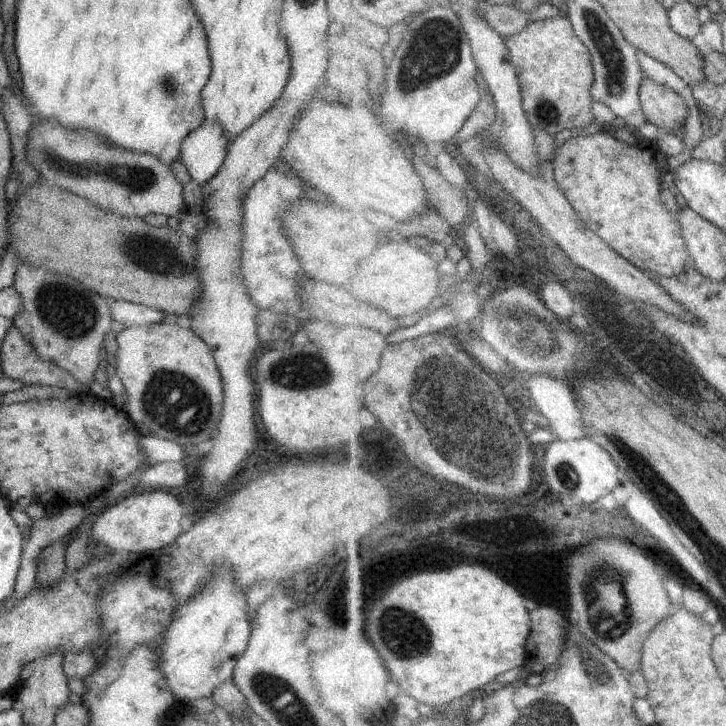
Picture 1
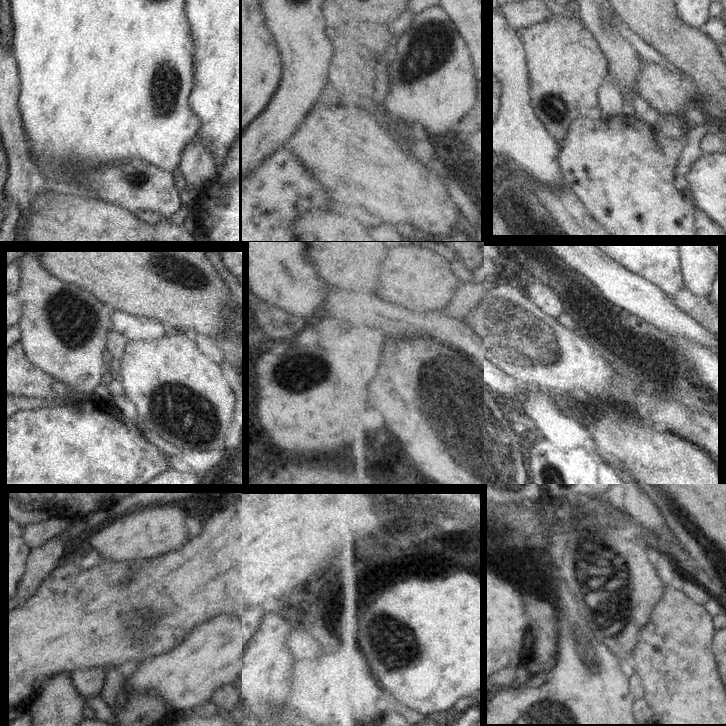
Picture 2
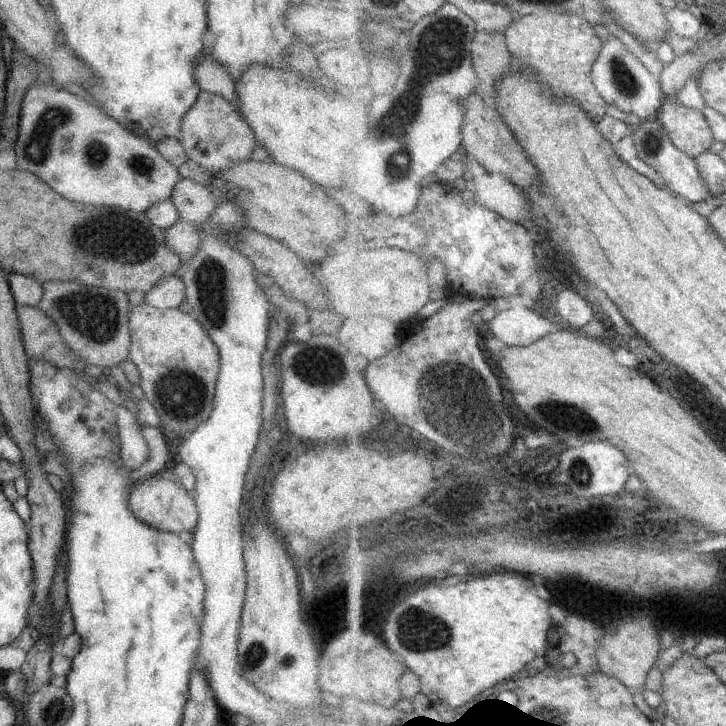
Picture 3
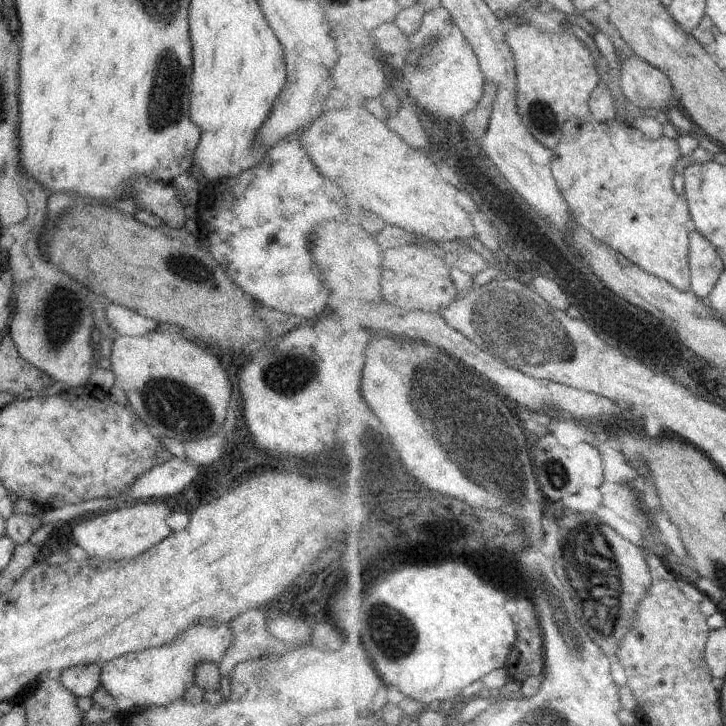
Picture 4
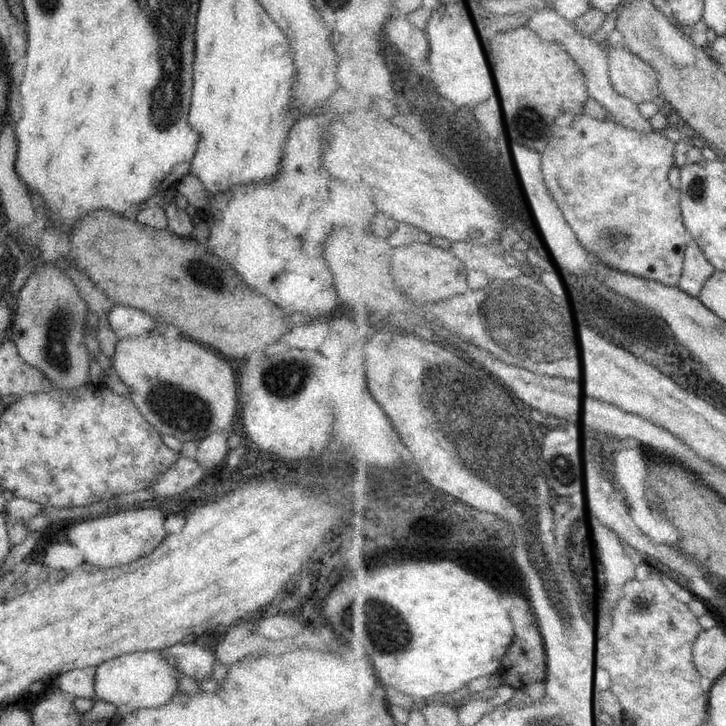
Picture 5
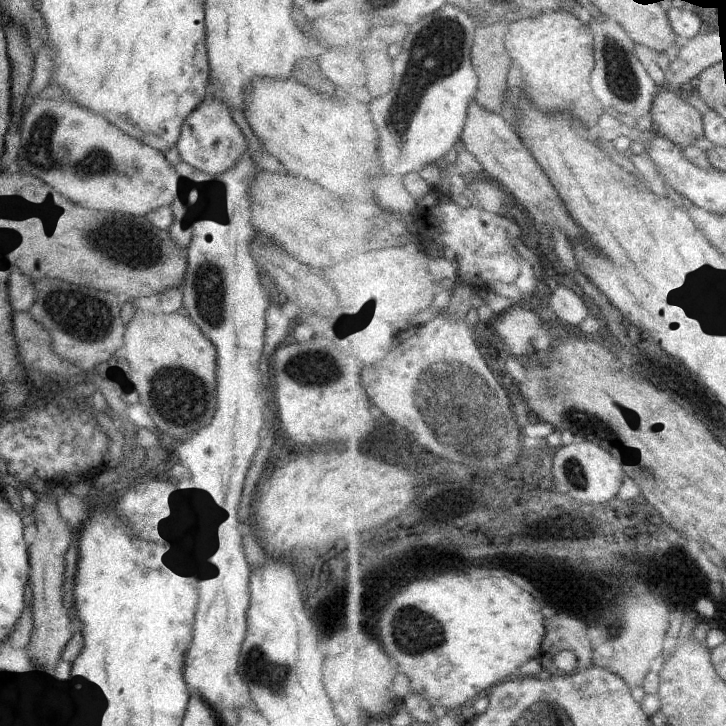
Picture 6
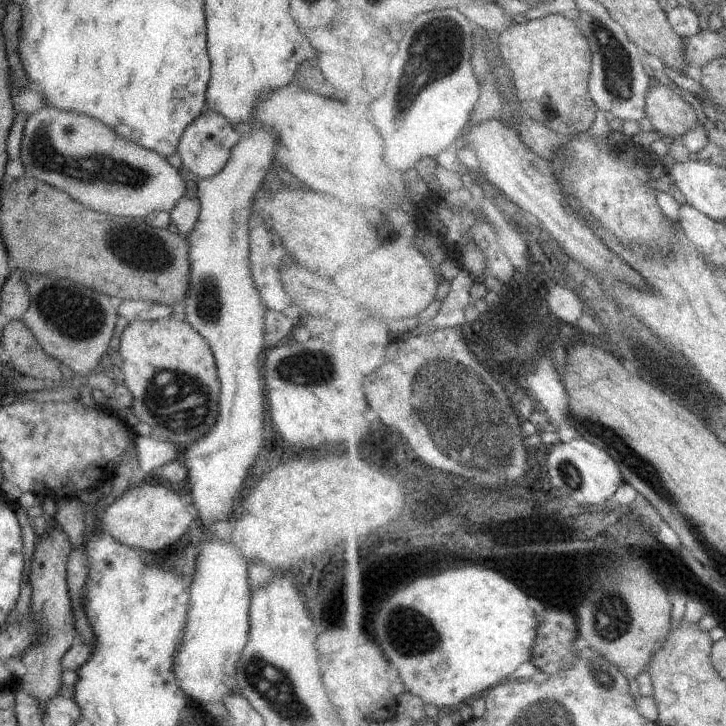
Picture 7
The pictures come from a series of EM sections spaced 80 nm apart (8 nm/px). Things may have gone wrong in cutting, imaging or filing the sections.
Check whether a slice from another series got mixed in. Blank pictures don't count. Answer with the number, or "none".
none

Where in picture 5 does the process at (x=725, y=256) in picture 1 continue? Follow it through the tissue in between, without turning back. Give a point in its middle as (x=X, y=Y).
(x=697, y=271)

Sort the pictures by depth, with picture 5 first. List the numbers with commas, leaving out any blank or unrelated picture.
5, 4, 2, 1, 7, 6, 3

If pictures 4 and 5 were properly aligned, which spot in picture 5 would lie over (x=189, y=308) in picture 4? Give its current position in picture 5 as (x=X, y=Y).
(x=192, y=307)

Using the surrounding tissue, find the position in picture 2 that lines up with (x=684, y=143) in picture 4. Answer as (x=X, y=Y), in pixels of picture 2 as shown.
(x=692, y=136)

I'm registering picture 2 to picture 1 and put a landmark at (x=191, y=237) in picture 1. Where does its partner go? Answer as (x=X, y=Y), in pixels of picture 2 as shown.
(x=188, y=235)

